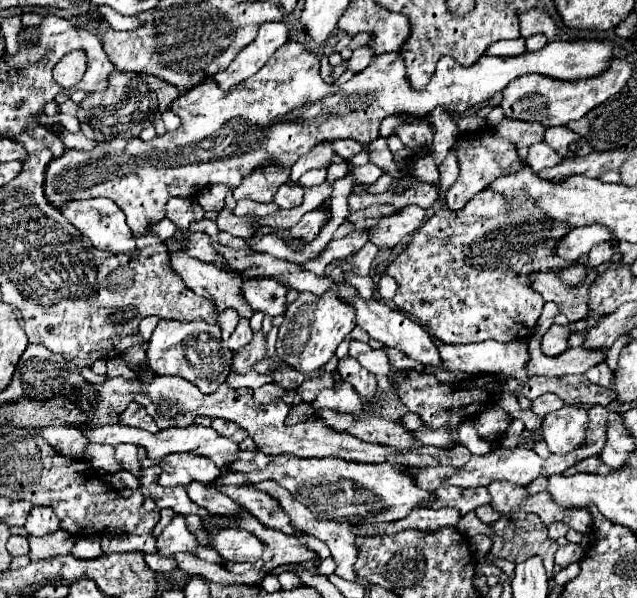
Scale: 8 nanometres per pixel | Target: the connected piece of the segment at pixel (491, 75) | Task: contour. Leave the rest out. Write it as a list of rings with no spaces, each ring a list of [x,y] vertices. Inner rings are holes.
[[[581,39],[581,41],[555,41],[555,43],[547,43],[547,45],[545,45],[543,49],[539,49],[539,51],[523,53],[523,55],[517,55],[517,57],[489,57],[489,55],[483,55],[483,57],[481,57],[475,65],[471,65],[471,67],[463,67],[463,65],[459,65],[455,59],[451,59],[451,57],[443,57],[443,59],[437,63],[437,71],[435,71],[433,79],[429,81],[429,85],[427,85],[423,91],[415,91],[415,89],[407,83],[407,79],[405,79],[405,63],[403,63],[403,57],[401,57],[399,53],[385,53],[385,55],[373,59],[371,65],[369,65],[365,71],[353,75],[353,79],[349,79],[347,83],[343,83],[343,85],[339,85],[339,87],[334,87],[325,83],[321,75],[319,75],[319,59],[317,59],[317,55],[305,51],[303,45],[297,43],[297,41],[287,41],[283,47],[279,47],[279,49],[271,55],[271,59],[265,63],[263,69],[259,69],[253,77],[245,79],[243,83],[231,87],[229,91],[219,89],[219,87],[215,85],[215,81],[207,81],[207,83],[201,83],[201,85],[189,89],[185,95],[177,97],[177,101],[171,103],[171,111],[181,119],[181,125],[179,125],[175,131],[167,131],[165,135],[155,137],[155,139],[151,139],[151,141],[147,141],[147,143],[145,143],[145,141],[135,141],[135,139],[111,139],[111,141],[103,141],[103,143],[99,143],[99,145],[93,147],[91,151],[65,149],[65,153],[63,153],[59,159],[53,159],[53,161],[49,163],[49,167],[47,167],[47,171],[45,171],[45,185],[43,185],[43,189],[45,189],[45,197],[47,197],[47,201],[49,201],[55,209],[59,209],[59,201],[75,201],[75,199],[107,197],[107,199],[115,201],[115,203],[125,211],[125,215],[127,215],[127,223],[129,223],[133,235],[135,235],[135,237],[143,237],[143,235],[149,235],[149,233],[151,233],[151,225],[159,223],[159,221],[165,217],[165,205],[167,205],[167,201],[169,201],[171,197],[193,197],[193,195],[197,195],[203,187],[207,187],[207,185],[215,185],[215,183],[223,183],[223,185],[227,185],[229,189],[235,189],[235,187],[239,186],[241,179],[243,179],[245,175],[249,175],[253,169],[263,167],[263,165],[267,165],[267,163],[271,163],[271,161],[273,161],[273,163],[281,163],[281,165],[285,165],[285,167],[293,167],[295,161],[297,161],[299,157],[303,157],[305,153],[309,153],[309,151],[315,147],[315,143],[319,143],[319,141],[323,141],[323,139],[353,139],[353,141],[359,141],[361,145],[369,145],[369,143],[373,143],[373,141],[379,137],[379,125],[381,125],[381,121],[383,121],[385,117],[389,117],[389,115],[401,115],[401,113],[407,113],[407,115],[425,117],[425,115],[427,115],[429,111],[433,111],[437,105],[441,105],[447,113],[465,113],[467,109],[471,109],[471,107],[475,107],[475,105],[483,105],[483,103],[487,103],[495,93],[503,91],[503,89],[509,85],[509,81],[513,81],[515,77],[521,77],[521,75],[525,75],[525,73],[539,73],[539,75],[545,75],[545,77],[561,79],[561,81],[579,81],[579,79],[597,77],[597,75],[601,75],[601,73],[605,73],[605,71],[609,69],[609,65],[611,65],[611,61],[613,61],[615,45],[619,47],[619,43],[609,41],[609,39],[605,39],[605,41],[597,41],[597,39],[589,39],[589,41],[585,41],[585,39]]]

